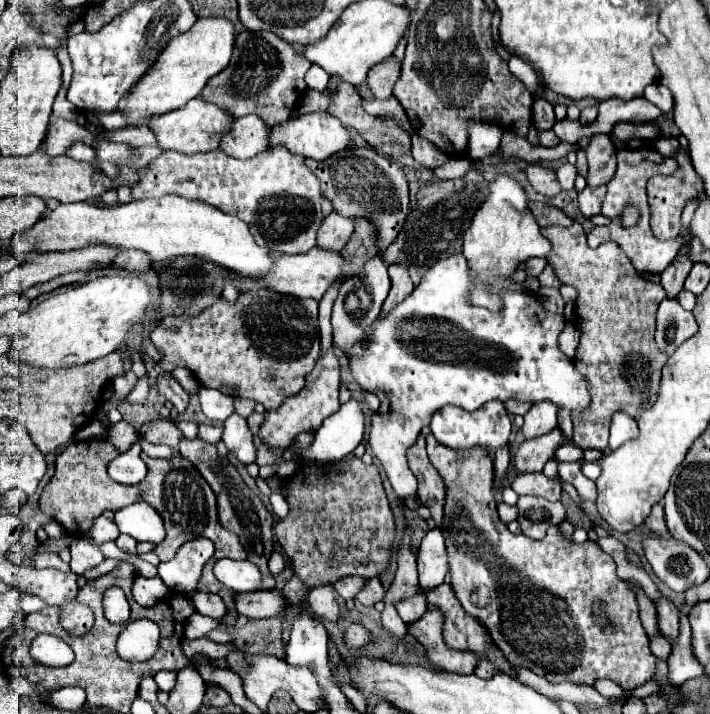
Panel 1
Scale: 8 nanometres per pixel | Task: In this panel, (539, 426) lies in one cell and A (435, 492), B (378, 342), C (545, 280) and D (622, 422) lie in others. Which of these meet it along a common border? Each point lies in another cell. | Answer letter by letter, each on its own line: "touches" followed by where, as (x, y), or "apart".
A: apart
B: touches (547, 399)
C: apart
D: apart

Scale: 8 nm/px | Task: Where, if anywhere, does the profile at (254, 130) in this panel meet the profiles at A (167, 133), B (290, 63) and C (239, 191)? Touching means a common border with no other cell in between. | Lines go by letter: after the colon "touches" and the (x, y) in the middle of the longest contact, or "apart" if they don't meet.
A: touches (227, 133)
B: touches (258, 115)
C: touches (243, 158)

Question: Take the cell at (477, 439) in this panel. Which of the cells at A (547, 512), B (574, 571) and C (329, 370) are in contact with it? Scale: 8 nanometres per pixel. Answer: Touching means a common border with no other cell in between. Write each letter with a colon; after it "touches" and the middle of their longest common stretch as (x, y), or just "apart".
A: apart
B: touches (459, 449)
C: apart

